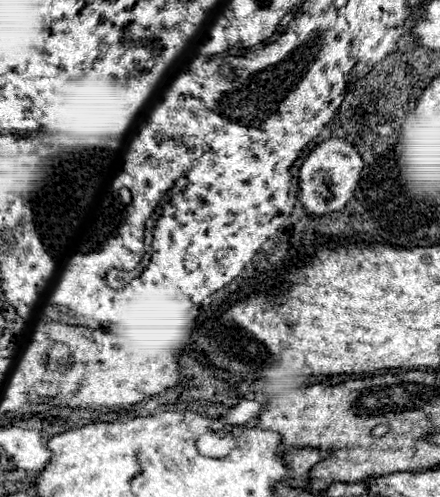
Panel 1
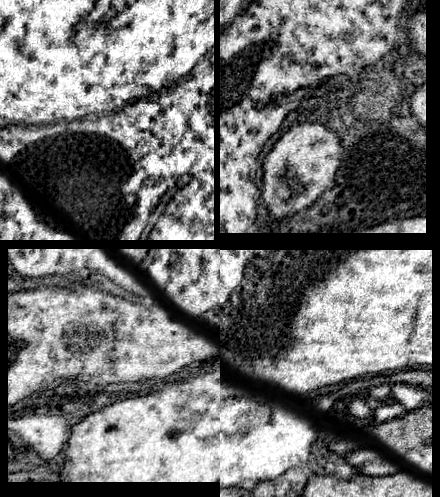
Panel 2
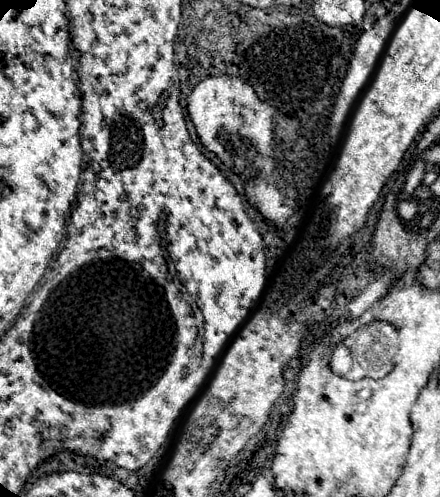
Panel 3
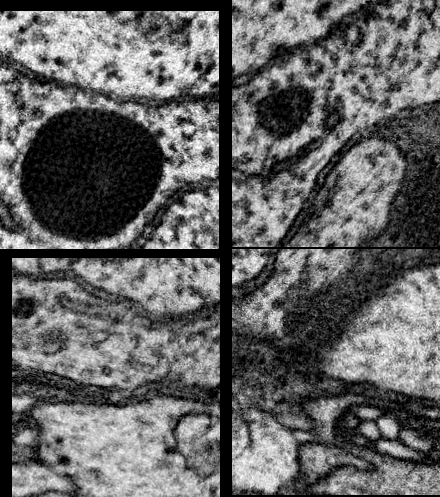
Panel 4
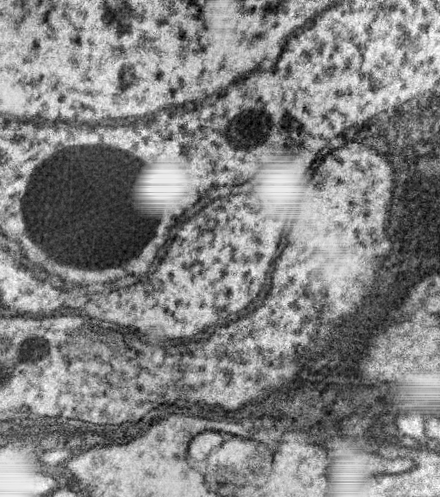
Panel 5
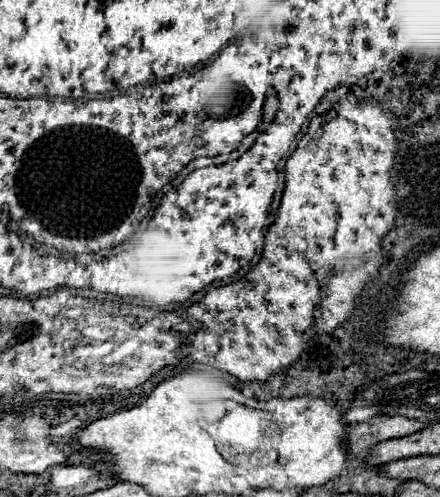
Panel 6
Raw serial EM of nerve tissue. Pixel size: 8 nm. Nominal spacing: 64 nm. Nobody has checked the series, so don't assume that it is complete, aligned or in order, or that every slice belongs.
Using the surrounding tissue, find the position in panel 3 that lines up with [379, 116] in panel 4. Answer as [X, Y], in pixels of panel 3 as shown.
[169, 73]

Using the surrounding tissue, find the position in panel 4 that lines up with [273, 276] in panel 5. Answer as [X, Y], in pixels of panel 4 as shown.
[274, 259]

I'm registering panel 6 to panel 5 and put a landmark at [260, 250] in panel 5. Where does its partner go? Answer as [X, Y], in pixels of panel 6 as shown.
[251, 217]

